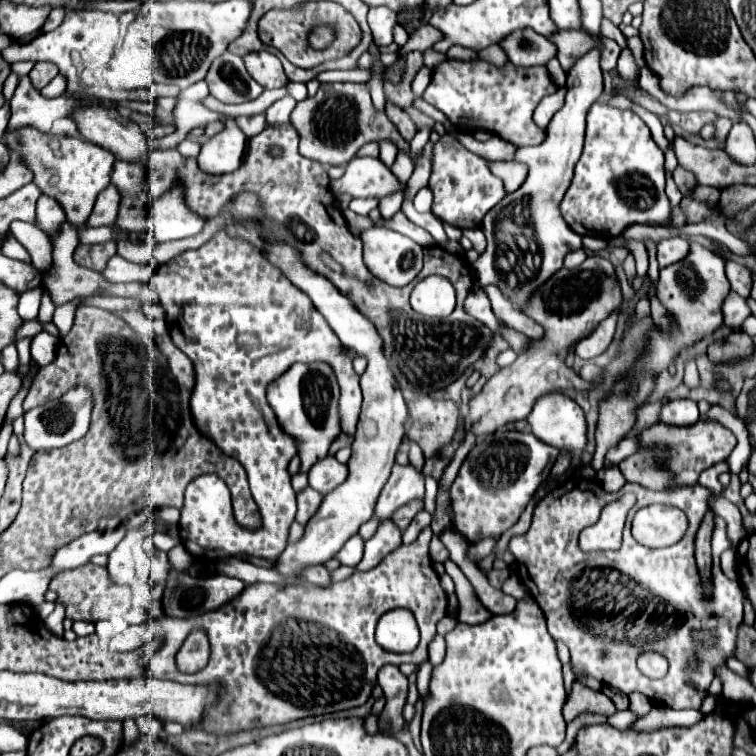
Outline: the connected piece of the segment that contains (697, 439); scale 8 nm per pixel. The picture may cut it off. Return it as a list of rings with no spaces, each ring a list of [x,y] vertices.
[[[698,421],[690,427],[676,427],[666,423],[656,423],[644,429],[638,437],[640,449],[638,453],[624,459],[618,467],[626,481],[640,483],[648,489],[666,489],[672,485],[694,485],[698,483],[698,475],[722,461],[728,459],[736,445],[736,437],[730,429],[722,427],[716,421]]]

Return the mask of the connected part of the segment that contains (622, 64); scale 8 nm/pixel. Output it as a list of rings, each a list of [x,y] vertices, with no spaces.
[[[624,49],[620,53],[620,59],[618,59],[618,73],[624,77],[624,79],[634,79],[636,77],[636,63],[634,63],[634,57],[630,53],[630,49]]]

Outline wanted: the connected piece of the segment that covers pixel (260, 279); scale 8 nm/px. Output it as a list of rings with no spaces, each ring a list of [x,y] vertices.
[[[224,231],[216,233],[202,247],[184,251],[172,261],[160,265],[154,273],[154,285],[160,295],[160,303],[166,311],[166,323],[174,345],[180,351],[184,351],[194,363],[196,385],[190,399],[194,423],[198,431],[210,437],[226,455],[236,457],[242,463],[242,467],[248,473],[252,497],[262,517],[260,529],[250,531],[238,525],[238,521],[234,519],[232,500],[226,483],[214,474],[200,475],[193,479],[185,490],[178,523],[180,539],[184,547],[200,559],[224,559],[236,553],[248,553],[256,557],[280,555],[286,545],[290,523],[296,515],[296,493],[290,485],[290,475],[286,469],[288,461],[296,455],[296,443],[292,441],[292,437],[288,437],[288,433],[284,433],[284,429],[280,429],[276,415],[266,401],[266,387],[296,361],[324,361],[332,365],[340,385],[338,407],[342,433],[354,435],[362,405],[362,391],[358,385],[360,377],[352,369],[352,361],[342,353],[340,339],[332,333],[330,325],[324,321],[320,311],[310,303],[310,297],[306,297],[306,293],[290,285],[290,281],[280,273],[280,269],[274,269],[258,249],[252,249],[252,245],[246,241],[228,237]]]

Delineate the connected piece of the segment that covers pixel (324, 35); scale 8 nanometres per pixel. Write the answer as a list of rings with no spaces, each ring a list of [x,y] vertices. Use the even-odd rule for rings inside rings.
[[[330,27],[313,29],[308,38],[310,45],[312,47],[318,47],[318,49],[324,49],[332,39],[334,39],[334,33],[332,33]]]

